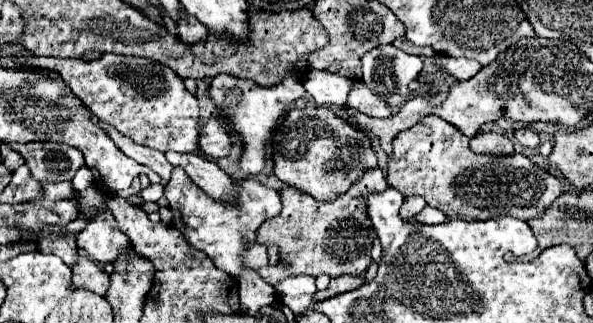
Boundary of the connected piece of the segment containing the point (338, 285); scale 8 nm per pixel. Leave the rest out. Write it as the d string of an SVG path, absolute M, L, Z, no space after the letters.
M336 277L336 279L330 281L328 289L316 293L316 301L324 301L324 299L328 299L328 297L336 297L336 295L354 291L354 289L360 287L362 283L364 283L364 277Z

